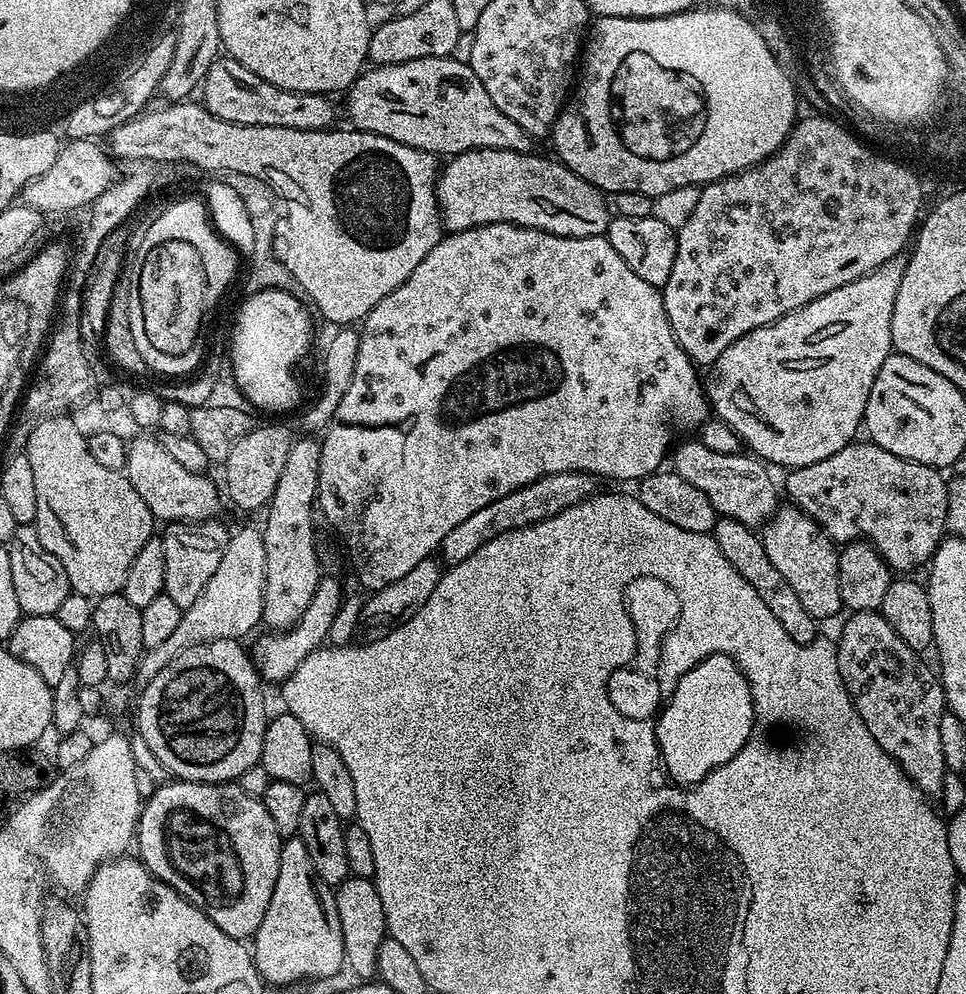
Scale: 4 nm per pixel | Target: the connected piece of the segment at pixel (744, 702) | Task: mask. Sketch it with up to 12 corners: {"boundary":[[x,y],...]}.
{"boundary":[[725,652],[682,674],[684,780],[752,737],[750,682]]}

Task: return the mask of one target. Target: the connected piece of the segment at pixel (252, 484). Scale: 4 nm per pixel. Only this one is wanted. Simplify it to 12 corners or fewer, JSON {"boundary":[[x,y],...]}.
{"boundary":[[261,423],[222,462],[244,512],[267,509],[293,433]]}

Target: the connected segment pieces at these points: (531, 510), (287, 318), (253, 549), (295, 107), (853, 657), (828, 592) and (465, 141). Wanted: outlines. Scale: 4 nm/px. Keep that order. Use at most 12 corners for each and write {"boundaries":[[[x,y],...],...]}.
{"boundaries":[[[589,472],[550,474],[482,506],[442,538],[451,566],[498,534],[581,504]],[[287,290],[249,294],[230,373],[260,412],[300,400],[312,322]],[[240,528],[178,626],[144,652],[149,684],[182,650],[243,641],[261,623],[266,546]],[[217,58],[202,105],[226,122],[323,132],[336,108]],[[879,611],[836,644],[874,742],[944,791],[939,675]],[[777,507],[766,558],[818,622],[841,611],[838,545],[814,517]],[[455,55],[377,64],[353,129],[451,158],[532,152]]]}

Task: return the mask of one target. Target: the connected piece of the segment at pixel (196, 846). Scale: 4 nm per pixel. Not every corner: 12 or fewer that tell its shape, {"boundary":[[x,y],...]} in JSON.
{"boundary":[[236,782],[143,801],[140,863],[241,942],[282,838]]}

